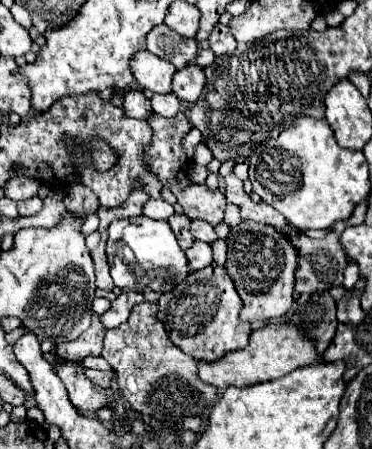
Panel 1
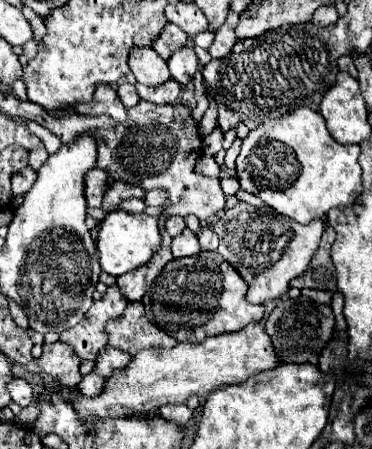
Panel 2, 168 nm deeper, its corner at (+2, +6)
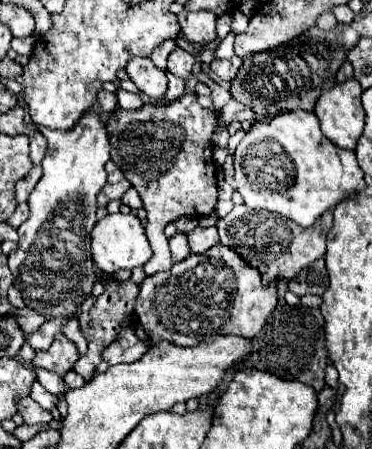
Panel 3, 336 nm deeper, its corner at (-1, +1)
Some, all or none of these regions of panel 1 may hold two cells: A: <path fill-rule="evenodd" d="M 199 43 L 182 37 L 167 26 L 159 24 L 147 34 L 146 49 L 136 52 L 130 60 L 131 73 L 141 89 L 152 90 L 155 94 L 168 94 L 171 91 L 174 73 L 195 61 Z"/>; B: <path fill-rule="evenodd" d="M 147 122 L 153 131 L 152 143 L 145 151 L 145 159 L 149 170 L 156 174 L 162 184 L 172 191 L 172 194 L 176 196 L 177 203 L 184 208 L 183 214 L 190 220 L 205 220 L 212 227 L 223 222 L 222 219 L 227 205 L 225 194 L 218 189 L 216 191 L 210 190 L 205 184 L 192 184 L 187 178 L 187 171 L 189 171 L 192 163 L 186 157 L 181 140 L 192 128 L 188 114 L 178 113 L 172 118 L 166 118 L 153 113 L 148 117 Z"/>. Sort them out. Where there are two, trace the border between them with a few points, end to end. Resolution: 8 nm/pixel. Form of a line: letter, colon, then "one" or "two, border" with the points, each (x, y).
A: two, border (146, 49), (160, 57), (164, 57), (177, 69)
B: one

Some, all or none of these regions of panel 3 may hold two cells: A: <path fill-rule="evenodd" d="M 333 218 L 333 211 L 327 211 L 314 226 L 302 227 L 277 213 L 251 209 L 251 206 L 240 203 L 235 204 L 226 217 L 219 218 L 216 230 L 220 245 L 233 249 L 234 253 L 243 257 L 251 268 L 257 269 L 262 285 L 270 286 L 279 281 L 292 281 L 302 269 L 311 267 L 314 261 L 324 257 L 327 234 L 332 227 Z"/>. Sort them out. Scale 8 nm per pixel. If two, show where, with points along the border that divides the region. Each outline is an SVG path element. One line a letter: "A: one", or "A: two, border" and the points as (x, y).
A: one

